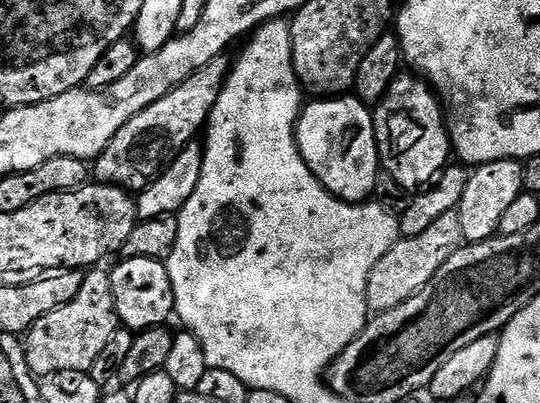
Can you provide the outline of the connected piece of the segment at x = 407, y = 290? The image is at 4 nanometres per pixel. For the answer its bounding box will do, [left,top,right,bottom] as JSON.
[367,209,466,314]

